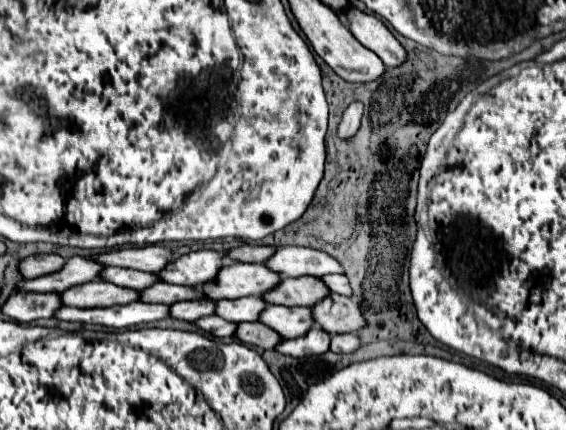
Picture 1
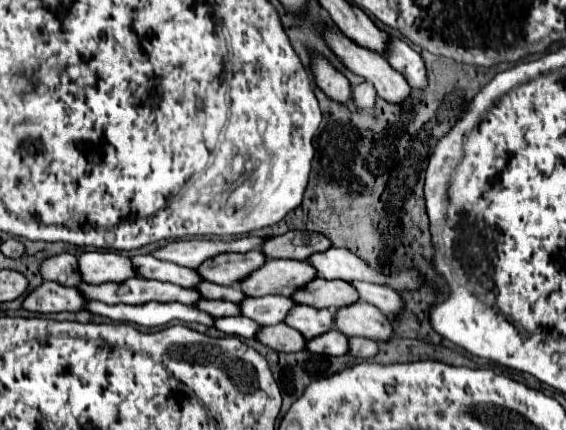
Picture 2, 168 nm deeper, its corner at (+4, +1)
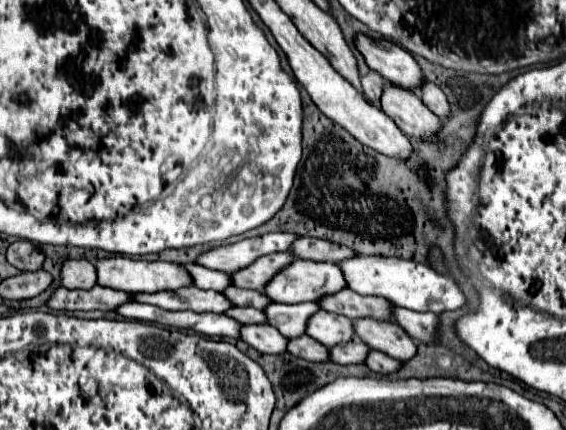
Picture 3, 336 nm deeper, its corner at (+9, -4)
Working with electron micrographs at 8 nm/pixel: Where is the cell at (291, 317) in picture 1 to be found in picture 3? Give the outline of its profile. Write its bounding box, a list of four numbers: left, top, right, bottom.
[305,310,355,348]

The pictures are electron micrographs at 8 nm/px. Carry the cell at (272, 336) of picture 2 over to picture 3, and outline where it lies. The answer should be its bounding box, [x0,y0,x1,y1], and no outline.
[289,336,329,362]

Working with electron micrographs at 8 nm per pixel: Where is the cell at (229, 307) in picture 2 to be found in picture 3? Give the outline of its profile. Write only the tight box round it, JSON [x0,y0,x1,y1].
[225,308,265,324]

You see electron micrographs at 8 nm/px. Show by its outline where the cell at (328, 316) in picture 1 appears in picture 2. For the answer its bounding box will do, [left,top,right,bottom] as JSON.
[336,301,394,343]

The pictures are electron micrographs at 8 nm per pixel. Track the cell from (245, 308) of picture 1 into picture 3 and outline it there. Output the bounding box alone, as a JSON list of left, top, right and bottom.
[263,302,319,338]

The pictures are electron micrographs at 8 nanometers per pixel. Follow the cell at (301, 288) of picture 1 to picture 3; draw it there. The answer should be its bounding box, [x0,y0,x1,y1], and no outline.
[317,288,391,320]

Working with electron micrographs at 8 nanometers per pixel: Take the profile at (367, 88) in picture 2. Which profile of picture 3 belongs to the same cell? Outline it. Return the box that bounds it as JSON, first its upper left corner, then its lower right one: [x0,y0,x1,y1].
[361,70,385,106]

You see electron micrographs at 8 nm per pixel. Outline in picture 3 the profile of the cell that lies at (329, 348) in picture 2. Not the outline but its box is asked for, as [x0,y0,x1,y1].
[329,338,369,364]

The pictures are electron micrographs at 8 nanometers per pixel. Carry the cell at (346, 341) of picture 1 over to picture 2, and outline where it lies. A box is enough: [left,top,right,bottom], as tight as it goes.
[350,337,378,359]

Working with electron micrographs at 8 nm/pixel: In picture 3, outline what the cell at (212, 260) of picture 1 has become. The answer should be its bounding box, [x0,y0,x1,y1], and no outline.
[233,252,293,290]

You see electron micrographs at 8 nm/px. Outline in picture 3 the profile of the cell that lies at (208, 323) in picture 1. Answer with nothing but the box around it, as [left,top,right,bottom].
[241,324,287,354]

